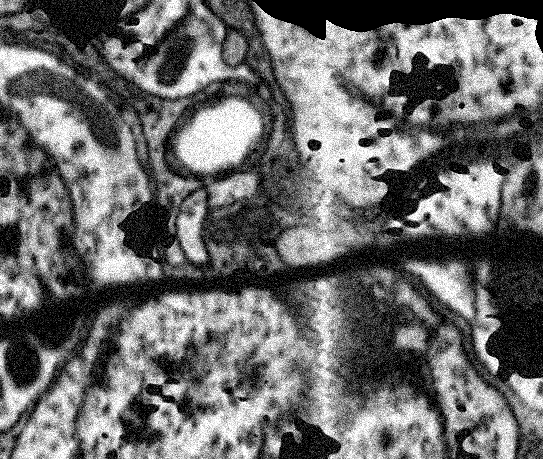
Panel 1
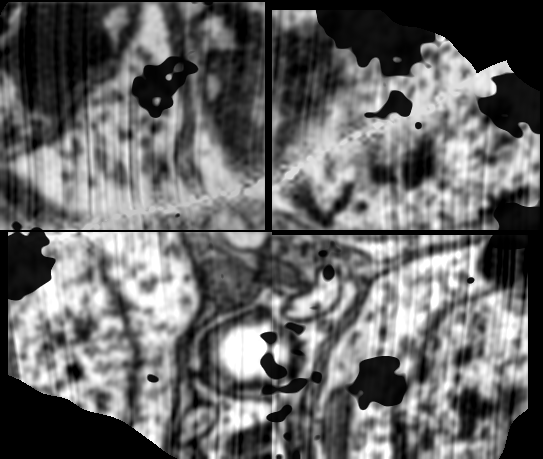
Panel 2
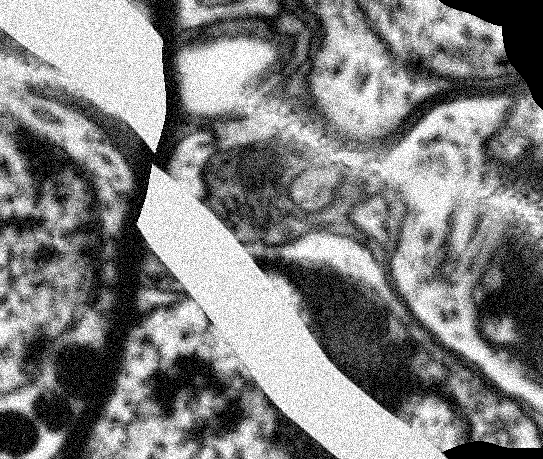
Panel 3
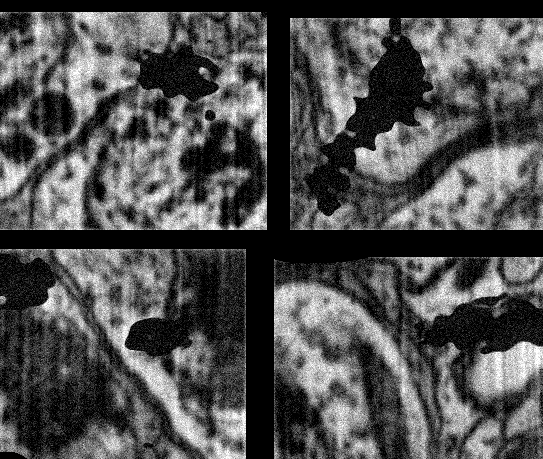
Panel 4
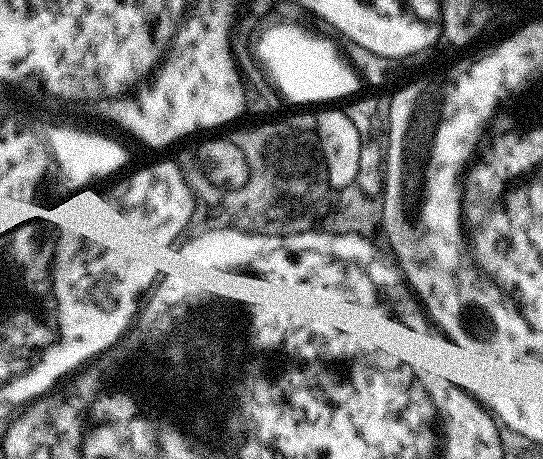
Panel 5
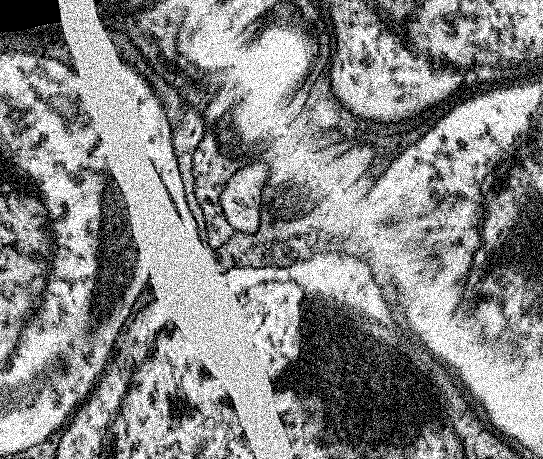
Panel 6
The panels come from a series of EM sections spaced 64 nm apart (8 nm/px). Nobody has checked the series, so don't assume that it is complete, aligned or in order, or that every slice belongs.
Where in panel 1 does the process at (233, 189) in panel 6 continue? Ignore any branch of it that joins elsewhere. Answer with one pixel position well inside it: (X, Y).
(189, 225)

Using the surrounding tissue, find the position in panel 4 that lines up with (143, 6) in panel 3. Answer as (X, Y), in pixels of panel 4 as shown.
(378, 272)

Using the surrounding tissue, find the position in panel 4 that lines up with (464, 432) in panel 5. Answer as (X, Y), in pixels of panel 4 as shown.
(73, 194)

